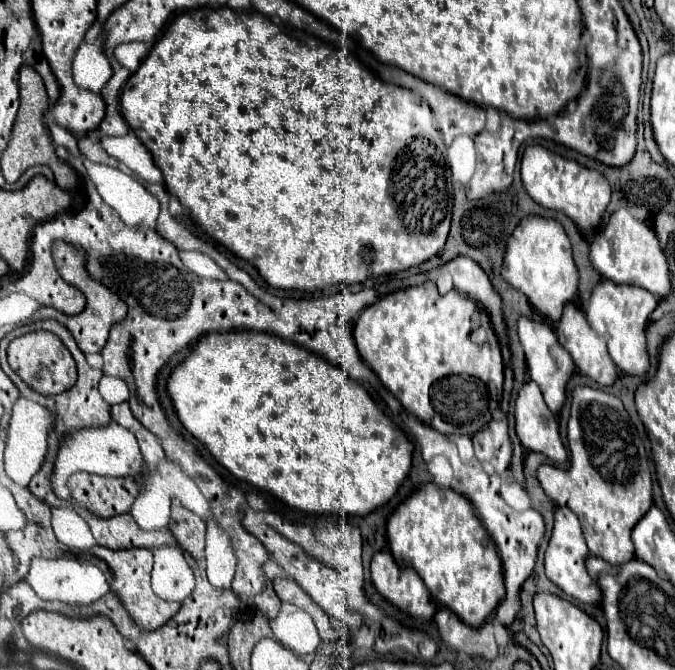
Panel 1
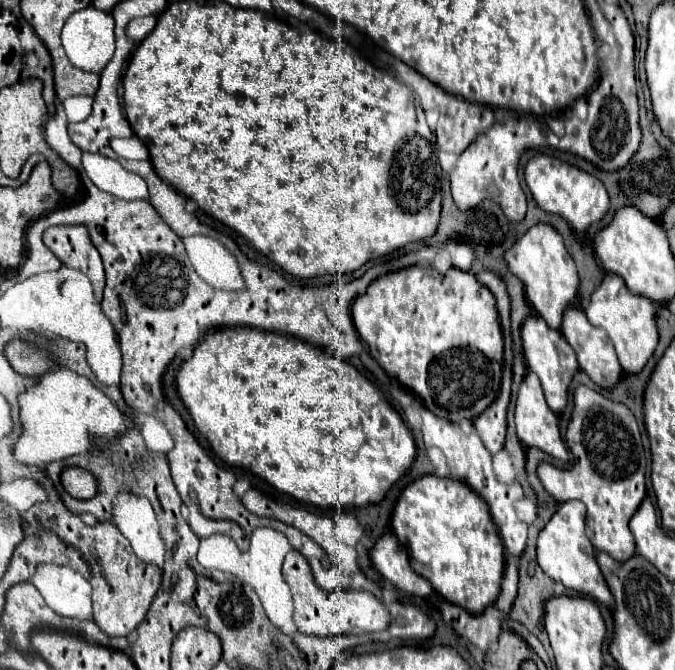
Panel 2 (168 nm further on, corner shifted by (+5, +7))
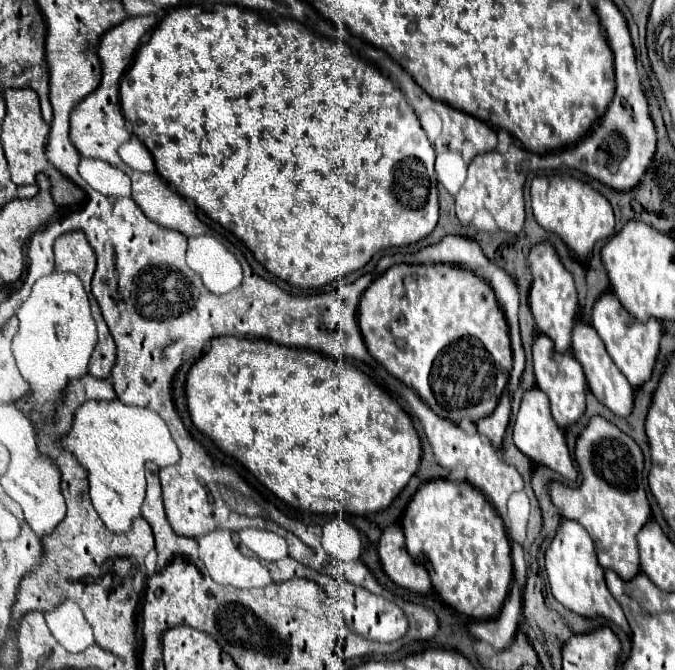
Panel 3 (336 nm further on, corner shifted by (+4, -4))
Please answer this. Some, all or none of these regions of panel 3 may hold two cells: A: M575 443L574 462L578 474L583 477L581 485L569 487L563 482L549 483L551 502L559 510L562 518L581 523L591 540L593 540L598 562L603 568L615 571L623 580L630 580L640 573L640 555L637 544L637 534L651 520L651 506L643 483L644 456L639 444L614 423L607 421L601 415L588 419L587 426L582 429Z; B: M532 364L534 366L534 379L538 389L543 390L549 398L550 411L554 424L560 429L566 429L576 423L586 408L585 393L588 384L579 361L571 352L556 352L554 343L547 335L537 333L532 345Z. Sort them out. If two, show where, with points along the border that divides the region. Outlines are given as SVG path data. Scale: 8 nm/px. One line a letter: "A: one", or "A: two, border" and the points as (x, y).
A: one
B: one

